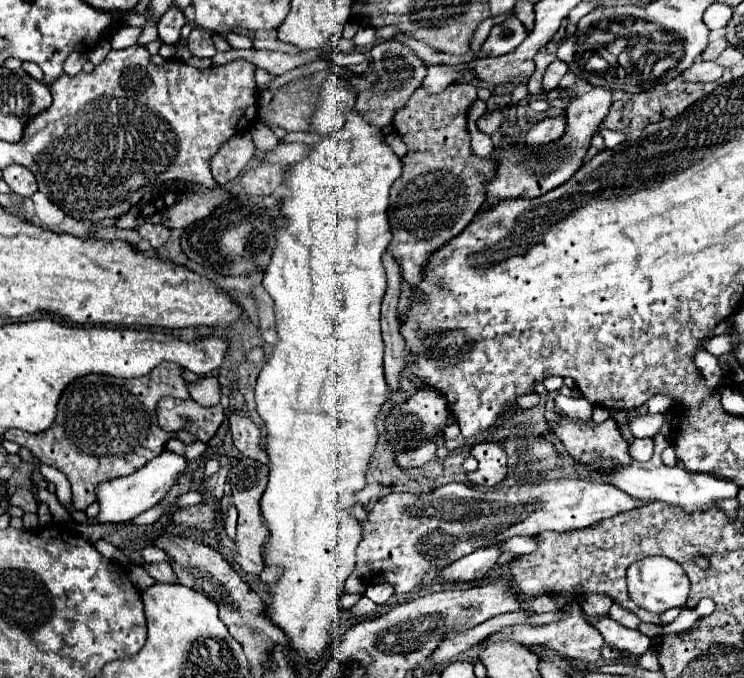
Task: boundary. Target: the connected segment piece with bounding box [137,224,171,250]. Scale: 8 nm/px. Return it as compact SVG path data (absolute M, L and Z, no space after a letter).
M145 224L145 226L139 226L137 228L141 232L141 238L149 240L149 244L157 250L159 246L163 246L171 234L169 228L163 228L163 226L155 226L155 224Z

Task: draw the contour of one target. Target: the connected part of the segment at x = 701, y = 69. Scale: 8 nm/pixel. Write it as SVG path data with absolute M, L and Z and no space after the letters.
M697 60L691 68L683 72L685 80L689 82L715 82L721 78L721 74L723 68L717 62L705 62L705 60Z

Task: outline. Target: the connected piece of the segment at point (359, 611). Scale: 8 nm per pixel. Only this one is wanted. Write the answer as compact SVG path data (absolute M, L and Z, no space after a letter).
M363 596L363 598L351 608L351 614L355 614L355 616L367 616L367 614L375 612L375 608L377 608L377 604L371 602L367 596Z

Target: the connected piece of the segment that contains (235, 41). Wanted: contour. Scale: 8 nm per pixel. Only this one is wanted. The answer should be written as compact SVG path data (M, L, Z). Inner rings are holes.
M229 32L227 36L227 42L233 46L233 48L251 48L253 40L249 36L243 36L243 34L235 34L235 32Z

